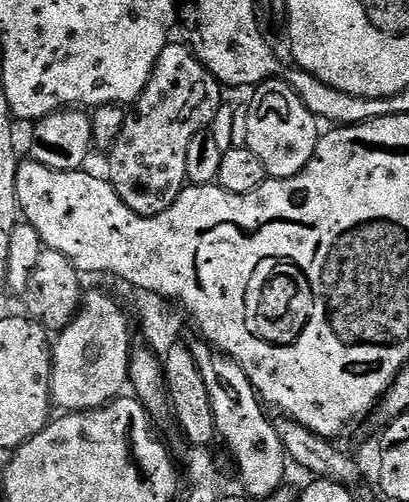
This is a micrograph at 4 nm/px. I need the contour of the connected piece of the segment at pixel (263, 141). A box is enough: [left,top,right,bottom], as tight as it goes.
[243,87,319,181]

